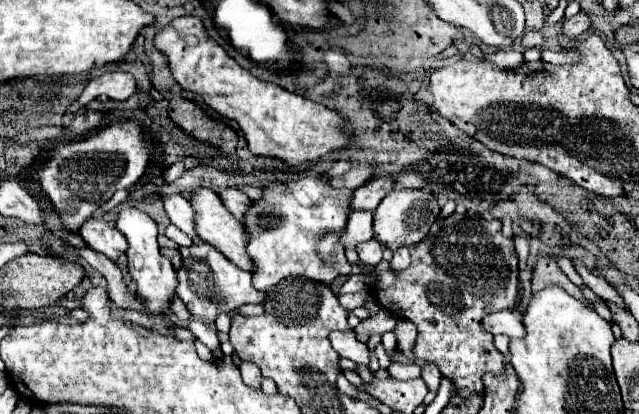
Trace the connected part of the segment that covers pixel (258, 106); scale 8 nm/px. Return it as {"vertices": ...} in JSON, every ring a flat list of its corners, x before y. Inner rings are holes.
{"vertices":[[182,16,170,22,156,34,154,46,166,54,170,70,182,88,200,94,210,108,240,124,252,154,280,158,290,166,296,166,346,146,346,124,336,112,296,96,278,84,254,78,236,60,232,60,220,44,208,38,196,16]]}

